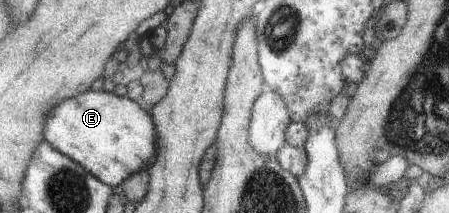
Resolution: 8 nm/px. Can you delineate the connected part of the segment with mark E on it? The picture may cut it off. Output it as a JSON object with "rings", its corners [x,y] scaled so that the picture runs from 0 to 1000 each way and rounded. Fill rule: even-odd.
{"rings":[[[196,427],[138,474],[102,568],[98,653],[196,789],[258,892],[314,798],[332,803],[352,732],[352,615],[339,545],[283,451]]]}

